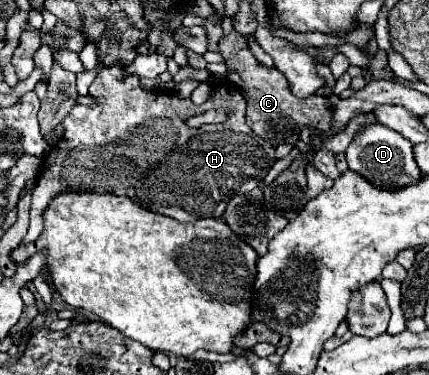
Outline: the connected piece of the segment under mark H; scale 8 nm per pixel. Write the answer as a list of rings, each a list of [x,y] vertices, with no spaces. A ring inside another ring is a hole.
[[[112,65],[102,67],[90,85],[90,95],[96,99],[96,107],[76,105],[62,121],[64,137],[52,147],[52,151],[44,157],[40,177],[36,181],[36,189],[32,193],[32,209],[30,209],[30,227],[22,245],[34,243],[44,227],[44,211],[48,203],[60,193],[116,193],[130,197],[136,205],[142,205],[148,211],[168,215],[180,223],[196,221],[202,217],[222,217],[228,201],[234,195],[244,195],[252,191],[270,171],[276,161],[274,147],[262,137],[254,135],[254,131],[244,121],[246,99],[240,89],[220,83],[214,85],[214,95],[202,105],[194,105],[190,99],[178,99],[166,91],[144,91],[140,79],[130,77],[124,67]],[[208,109],[224,109],[228,111],[228,119],[218,125],[190,127],[186,119],[194,115],[202,115]]]

